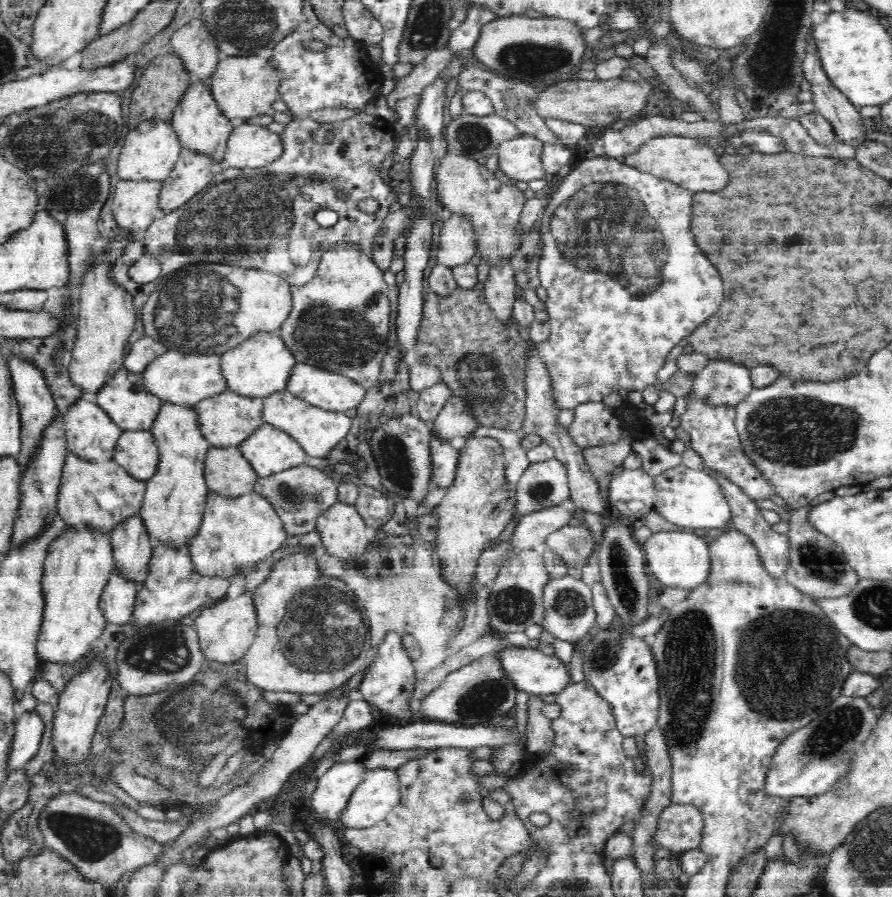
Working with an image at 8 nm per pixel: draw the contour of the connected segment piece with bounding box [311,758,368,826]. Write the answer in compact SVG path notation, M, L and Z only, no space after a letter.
M364 758L342 760L330 766L318 778L316 789L311 795L312 807L318 816L340 826L338 816L346 807L354 788L364 780L367 770Z

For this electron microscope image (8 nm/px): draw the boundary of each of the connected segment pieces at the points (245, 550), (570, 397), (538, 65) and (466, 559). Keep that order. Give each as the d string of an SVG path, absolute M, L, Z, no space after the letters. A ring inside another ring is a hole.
M209 490L202 520L194 536L184 542L183 548L189 553L194 570L199 575L228 578L234 576L242 566L268 558L288 536L273 504L262 493L250 490L230 497Z
M595 157L582 159L576 166L563 176L554 200L545 208L542 215L542 233L544 233L544 256L540 260L540 280L547 292L545 301L546 313L549 315L551 336L548 342L540 343L540 354L544 357L548 370L552 375L553 389L557 403L561 408L576 408L582 402L601 402L604 396L618 392L618 390L643 390L648 385L658 382L656 374L666 364L668 353L679 342L690 336L696 328L706 322L710 316L718 312L724 302L724 286L718 270L708 260L708 256L697 245L696 237L692 233L694 224L694 196L695 193L676 184L672 180L654 176L651 172L644 172L639 168L627 165L621 159L614 157ZM638 258L642 262L650 262L650 266L658 268L638 268Z
M524 15L500 17L488 23L473 47L477 60L492 71L509 78L523 80L539 90L573 77L584 62L593 42L586 42L586 29L572 20L548 17L528 18Z
M474 437L465 442L464 447L459 450L460 458L456 479L449 487L436 508L438 519L435 522L436 536L432 541L434 547L434 559L436 567L440 570L440 577L454 592L454 599L450 606L446 606L444 613L440 616L438 623L442 627L456 630L464 620L466 606L476 602L476 591L481 587L477 580L477 570L479 558L484 552L484 546L490 541L496 541L496 538L502 534L506 524L510 522L512 516L516 514L516 493L517 483L509 484L505 476L504 467L504 448L497 439L491 437Z

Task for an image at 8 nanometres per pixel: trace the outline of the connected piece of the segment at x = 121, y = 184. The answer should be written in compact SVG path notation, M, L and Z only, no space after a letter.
M121 178L116 184L113 213L118 226L125 232L141 233L155 219L166 213L160 207L163 180Z

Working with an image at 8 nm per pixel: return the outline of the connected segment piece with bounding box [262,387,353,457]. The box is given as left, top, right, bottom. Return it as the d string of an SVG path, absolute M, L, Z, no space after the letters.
M287 387L274 390L262 397L264 420L293 436L306 449L309 456L324 456L332 446L338 444L350 430L352 419L346 411L324 410L296 396Z

